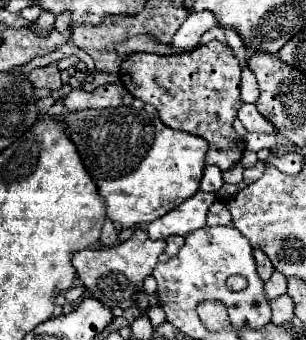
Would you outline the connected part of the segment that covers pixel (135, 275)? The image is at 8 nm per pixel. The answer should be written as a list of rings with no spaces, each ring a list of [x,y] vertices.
[[[136,228],[132,238],[124,240],[118,246],[86,248],[76,252],[72,264],[90,296],[104,302],[108,308],[126,310],[136,304],[136,294],[140,294],[144,278],[150,276],[154,266],[158,264],[158,256],[164,252],[164,246],[164,240],[150,240],[144,228]]]

